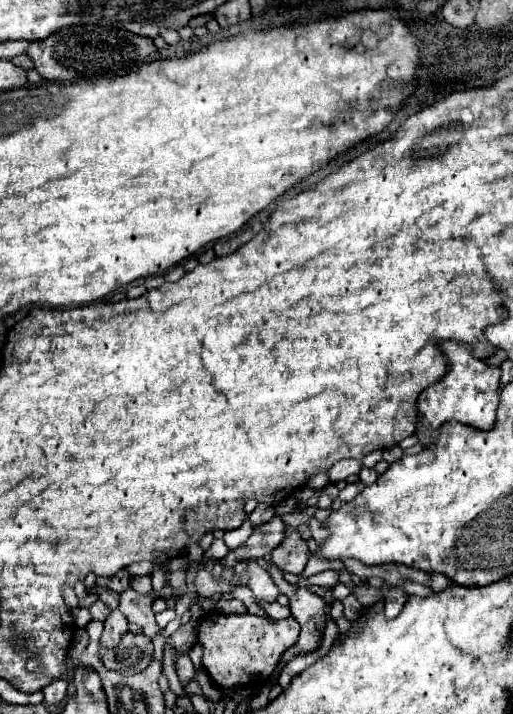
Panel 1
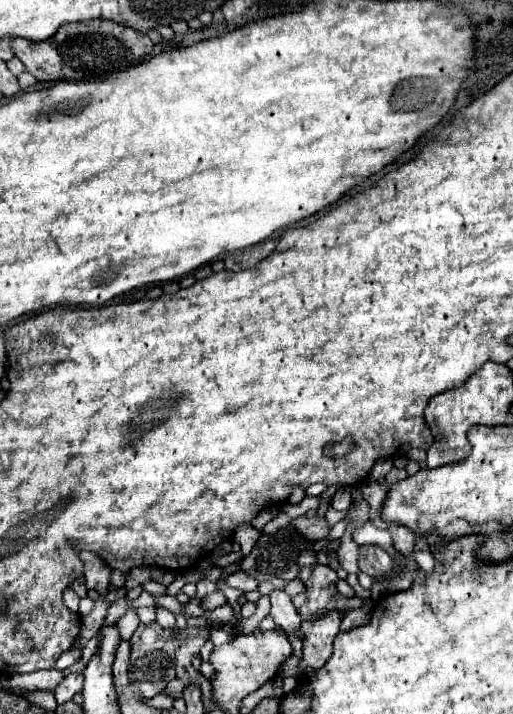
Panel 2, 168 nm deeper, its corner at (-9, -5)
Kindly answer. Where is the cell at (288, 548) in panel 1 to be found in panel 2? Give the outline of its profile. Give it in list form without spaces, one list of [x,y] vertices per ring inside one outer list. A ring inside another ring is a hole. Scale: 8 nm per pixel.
[[[317,565],[313,569],[303,567],[299,577],[307,585],[307,599],[297,609],[303,621],[315,621],[325,617],[331,611],[345,611],[347,597],[337,591],[337,573],[331,571],[327,565]]]

